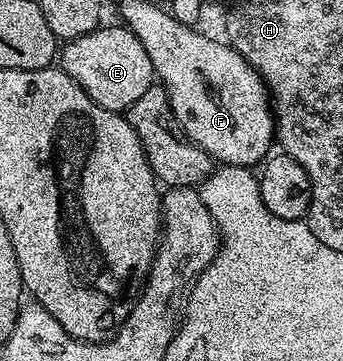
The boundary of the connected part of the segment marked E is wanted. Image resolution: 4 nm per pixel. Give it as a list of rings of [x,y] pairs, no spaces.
[[[102,24],[87,35],[79,35],[73,41],[64,42],[59,53],[60,68],[65,70],[83,91],[99,107],[112,113],[124,114],[155,84],[155,74],[151,58],[143,48],[143,43],[124,24]]]

